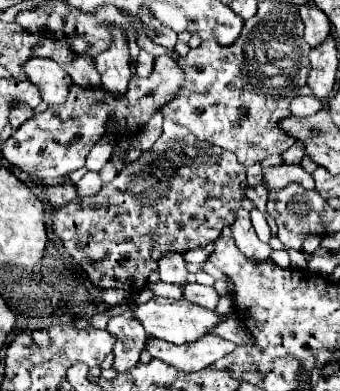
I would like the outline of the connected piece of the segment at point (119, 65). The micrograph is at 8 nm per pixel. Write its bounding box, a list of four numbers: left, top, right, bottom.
[93,28,131,94]

